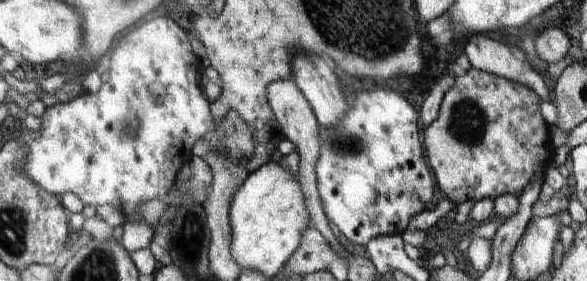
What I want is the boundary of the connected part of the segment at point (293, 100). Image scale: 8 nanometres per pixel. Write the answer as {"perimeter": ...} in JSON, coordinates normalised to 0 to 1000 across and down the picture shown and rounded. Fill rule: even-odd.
{"perimeter":[[[487,281],[479,288],[467,288],[455,310],[455,352],[460,377],[467,395],[470,427],[480,452],[484,484],[492,502],[497,502],[503,530],[509,541],[509,644],[513,648],[513,673],[520,712],[521,747],[526,754],[530,804],[535,815],[542,815],[549,840],[583,904],[593,900],[583,872],[579,872],[576,851],[566,833],[566,819],[559,801],[559,772],[554,765],[549,715],[540,673],[540,633],[537,623],[538,580],[545,555],[545,488],[543,463],[547,448],[537,416],[535,395],[528,377],[528,367],[521,356],[521,345],[514,335],[514,324],[508,313],[508,302],[497,281]]]}

